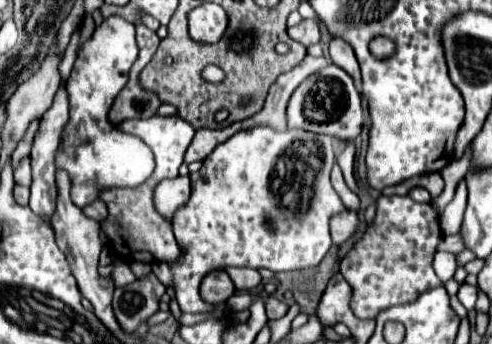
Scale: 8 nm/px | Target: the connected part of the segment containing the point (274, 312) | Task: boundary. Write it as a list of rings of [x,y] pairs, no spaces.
[[[269,297],[269,299],[265,301],[265,307],[267,307],[267,317],[269,317],[269,319],[281,319],[281,317],[287,313],[287,309],[289,309],[283,301],[279,301],[279,299],[275,299],[275,297]]]

